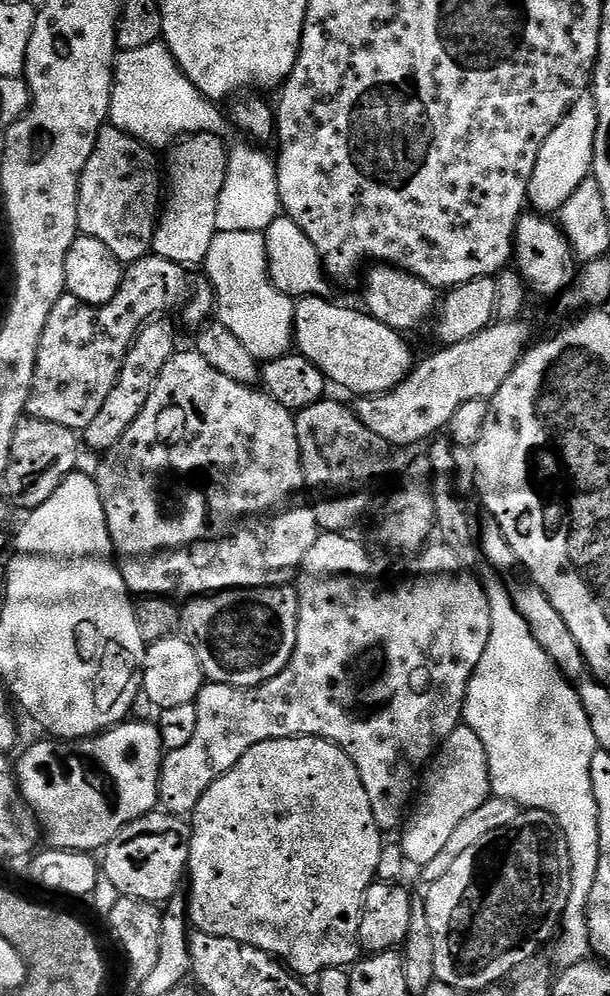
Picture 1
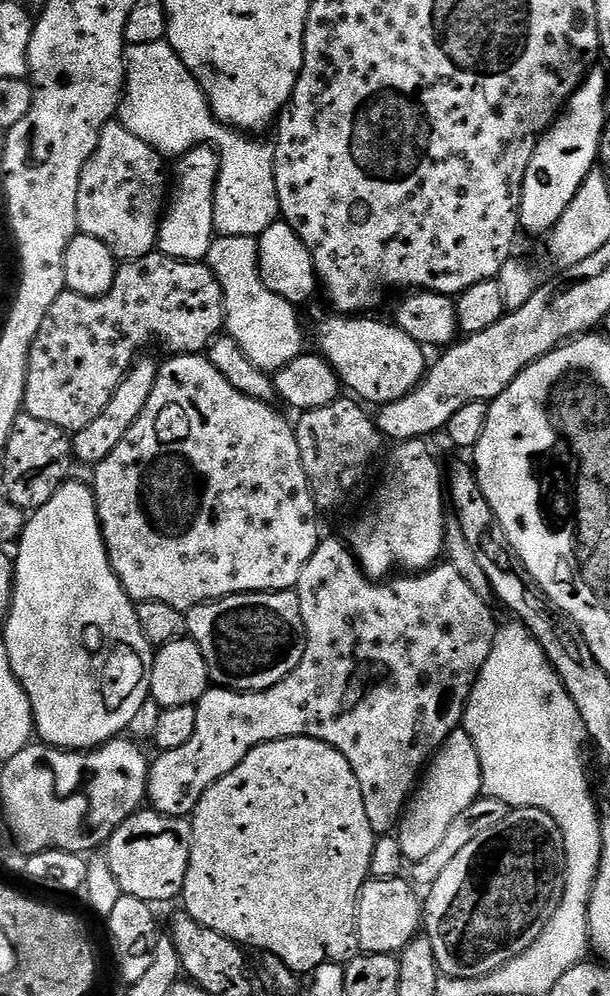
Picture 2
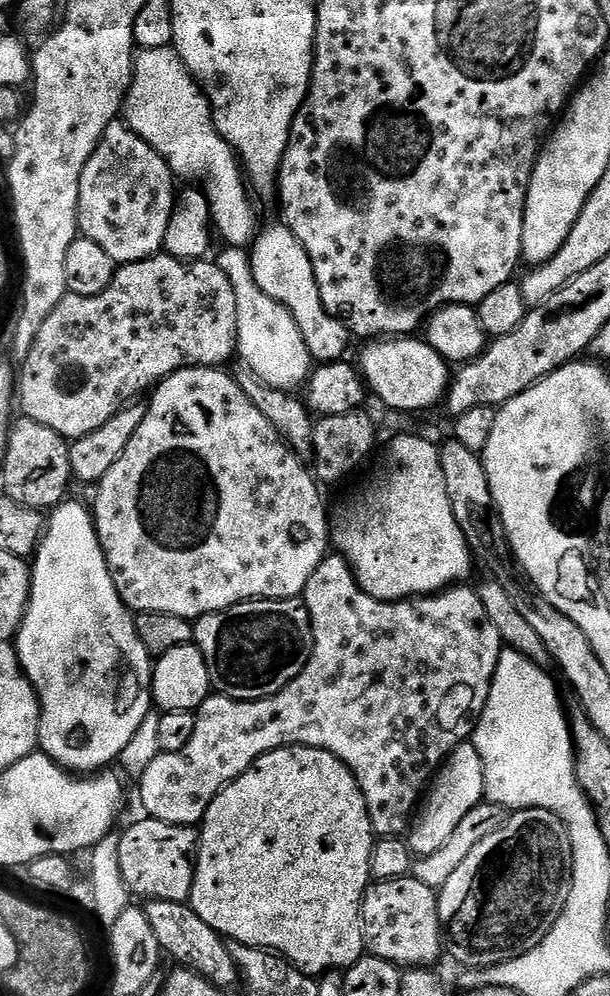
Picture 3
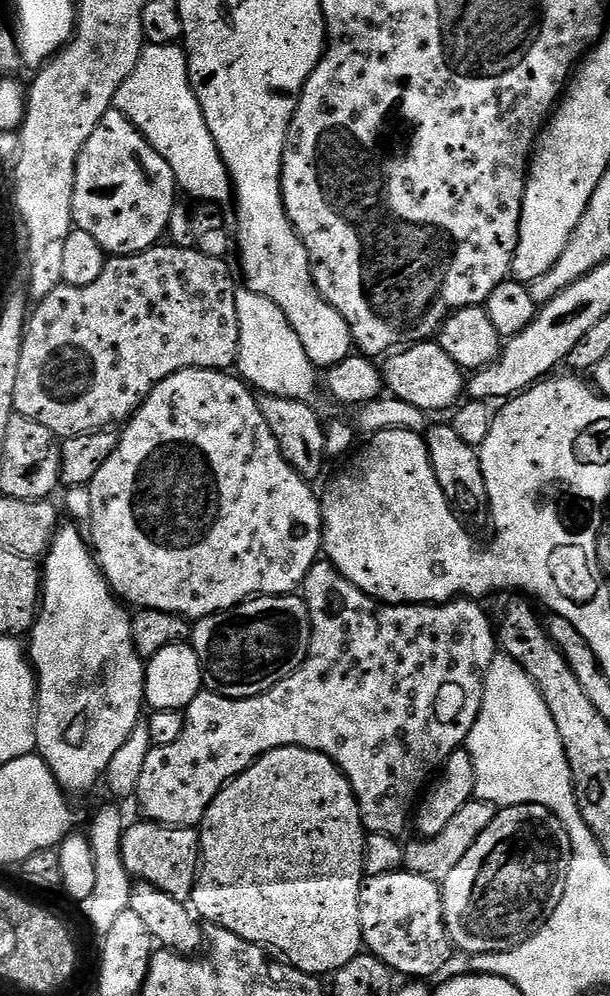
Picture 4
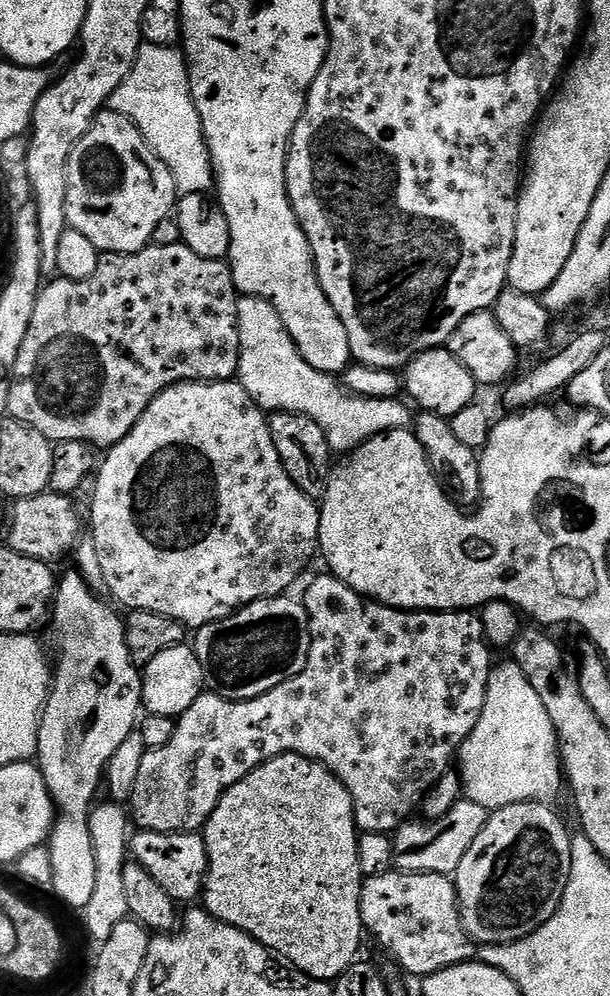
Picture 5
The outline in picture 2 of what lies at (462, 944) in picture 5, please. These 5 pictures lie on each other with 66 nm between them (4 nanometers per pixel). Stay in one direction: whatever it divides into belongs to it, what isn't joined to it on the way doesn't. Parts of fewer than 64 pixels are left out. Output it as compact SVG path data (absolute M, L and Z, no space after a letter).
M399 876L385 880L369 878L365 882L360 892L360 905L356 911L361 953L398 954L415 936L421 935L424 923L424 904L421 893L419 896L415 890L417 891L407 879Z

